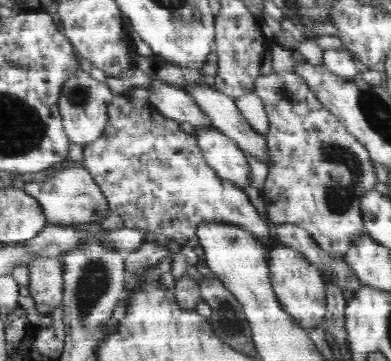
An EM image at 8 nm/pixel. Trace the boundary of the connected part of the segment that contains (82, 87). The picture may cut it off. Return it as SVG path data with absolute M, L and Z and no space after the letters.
M86 71L74 73L64 82L61 101L58 104L65 134L76 144L90 145L102 137L108 122L110 102L114 102L114 95L108 85L92 78Z

